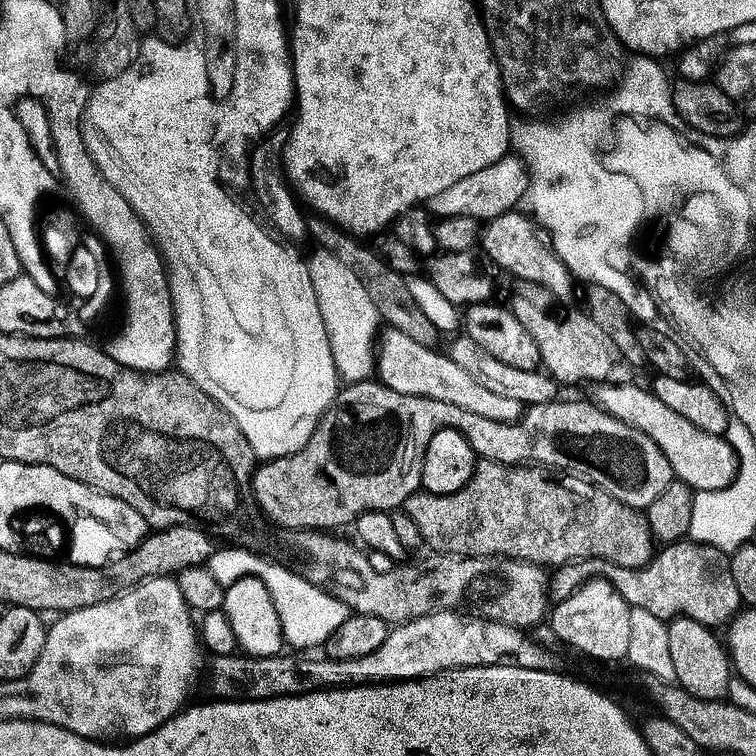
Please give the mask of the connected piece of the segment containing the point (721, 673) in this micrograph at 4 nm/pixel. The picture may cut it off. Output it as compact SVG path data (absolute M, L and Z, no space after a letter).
M681 616L668 624L668 634L670 636L670 654L674 661L674 671L677 672L678 678L676 684L684 688L694 698L706 701L723 701L729 695L729 688L734 679L734 669L729 657L727 647L722 643L713 629L702 626L690 618Z

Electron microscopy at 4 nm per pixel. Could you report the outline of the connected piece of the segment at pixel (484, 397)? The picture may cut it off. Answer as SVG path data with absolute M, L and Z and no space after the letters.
M392 328L383 333L378 344L378 380L379 383L400 394L428 397L432 401L444 402L458 406L476 417L489 418L490 421L512 423L522 415L519 402L502 398L484 388L470 374L466 373L457 362L454 362L443 351L435 352L435 347L414 342L410 334L402 334L402 330Z

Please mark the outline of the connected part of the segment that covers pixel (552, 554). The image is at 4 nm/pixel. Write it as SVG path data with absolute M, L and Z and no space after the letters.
M480 460L474 478L458 494L445 499L421 490L408 499L406 511L418 525L425 545L441 556L504 556L541 566L552 564L553 569L580 560L604 560L623 568L644 568L658 551L643 511L618 502L618 498L610 498L606 490L598 490L598 486L582 478L553 474L539 466Z

